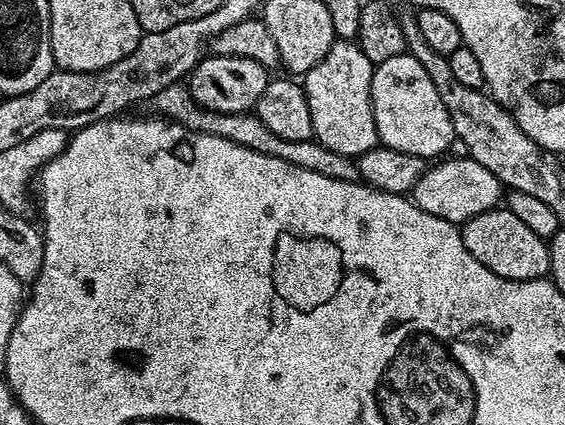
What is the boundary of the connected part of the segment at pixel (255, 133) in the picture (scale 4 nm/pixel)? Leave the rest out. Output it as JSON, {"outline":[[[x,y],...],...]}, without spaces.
{"outline":[[[184,82],[167,85],[151,101],[158,116],[166,120],[182,123],[191,131],[202,131],[208,135],[218,135],[227,141],[235,141],[235,145],[243,145],[247,149],[255,149],[255,153],[263,153],[271,157],[279,157],[291,165],[299,165],[299,169],[307,169],[310,173],[319,173],[323,177],[331,177],[335,181],[356,183],[361,179],[358,164],[348,155],[335,153],[335,149],[327,149],[327,145],[311,138],[307,141],[287,141],[276,133],[271,133],[263,121],[259,121],[256,113],[244,111],[243,113],[215,113],[203,109],[191,97],[188,86]]]}

